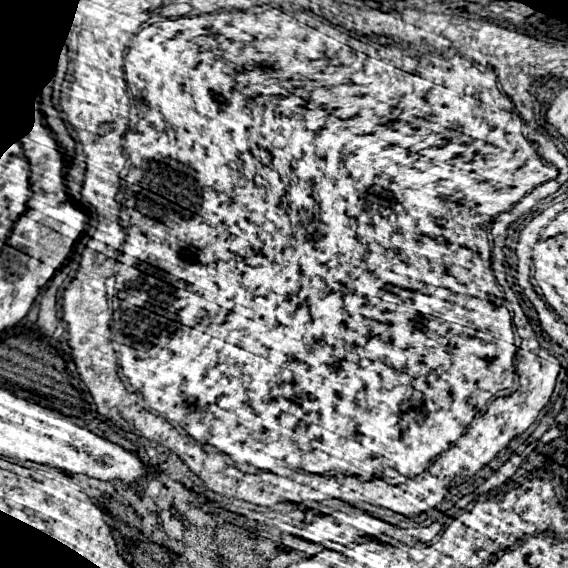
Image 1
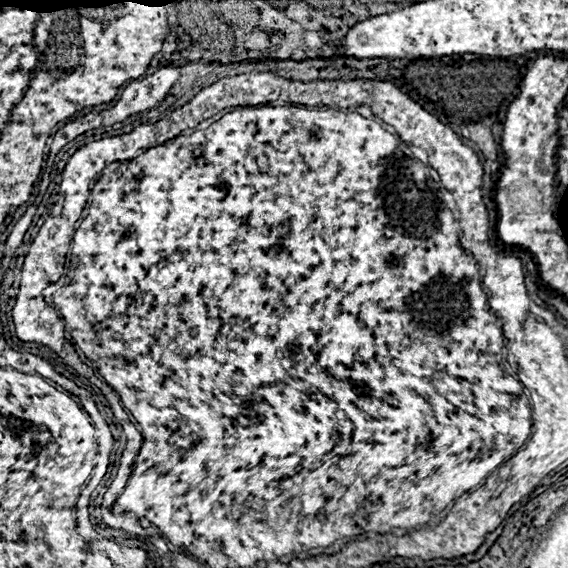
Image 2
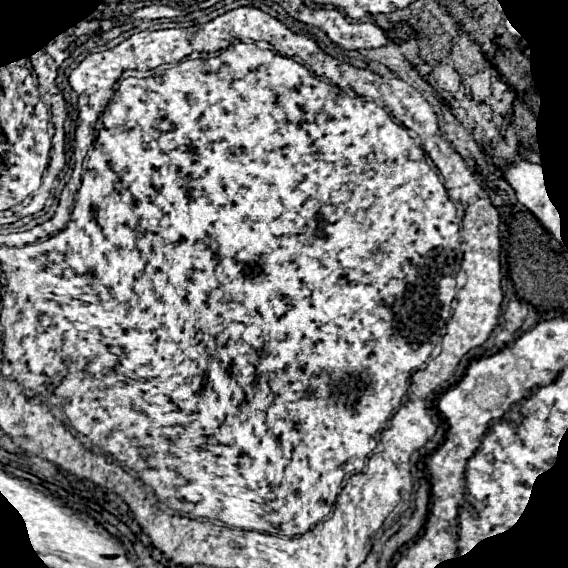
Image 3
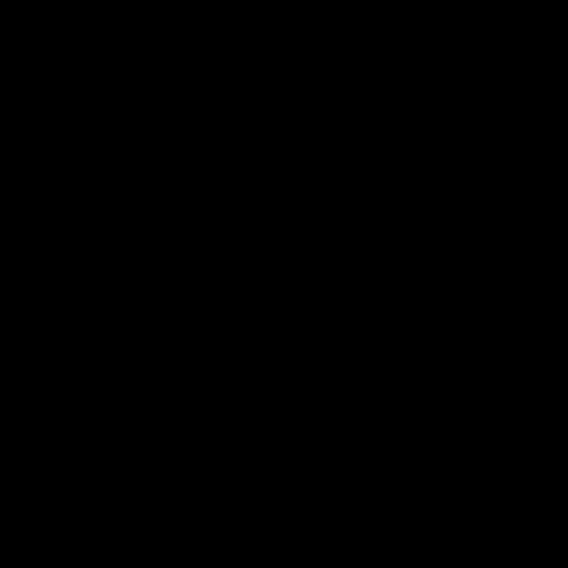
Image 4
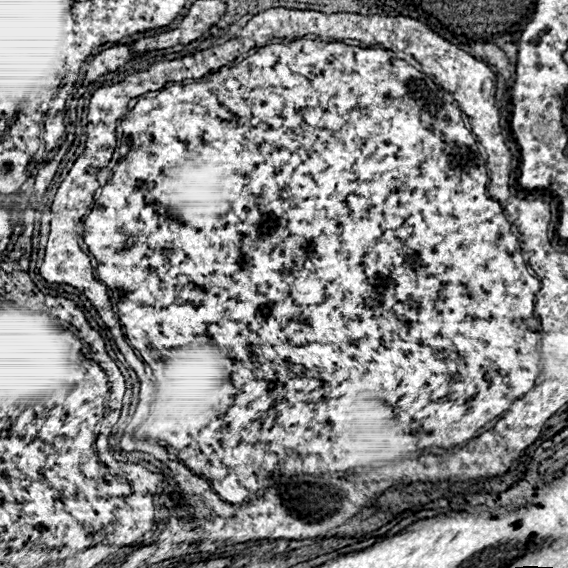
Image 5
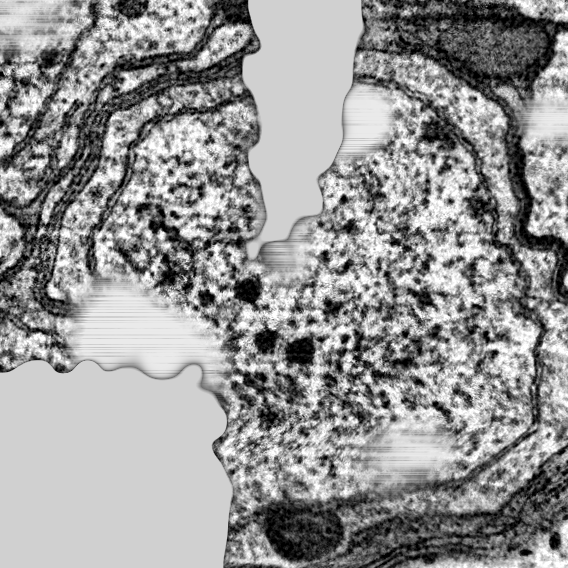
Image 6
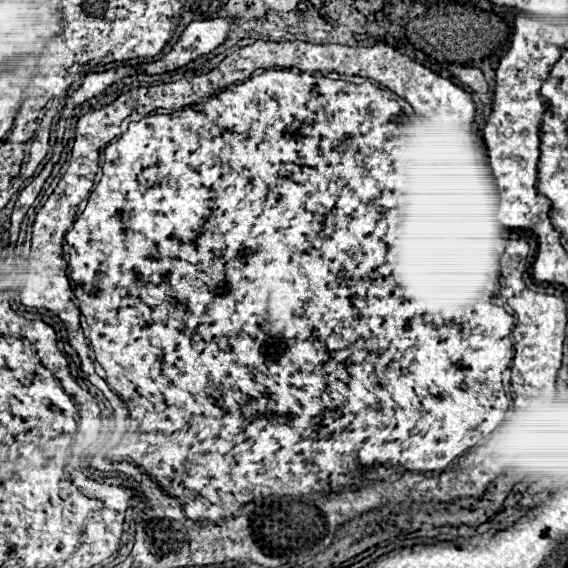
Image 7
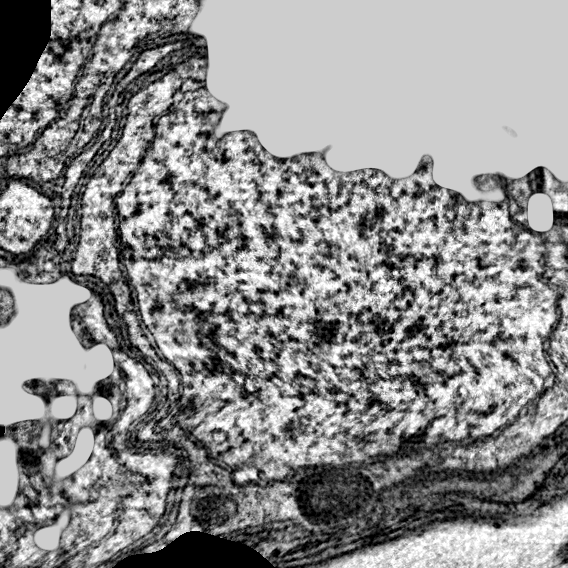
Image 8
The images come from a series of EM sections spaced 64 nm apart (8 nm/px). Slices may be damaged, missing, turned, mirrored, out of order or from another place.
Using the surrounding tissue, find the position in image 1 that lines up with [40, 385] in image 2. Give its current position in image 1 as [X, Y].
[564, 311]

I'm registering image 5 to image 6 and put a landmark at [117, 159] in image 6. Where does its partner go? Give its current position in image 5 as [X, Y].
[106, 137]

